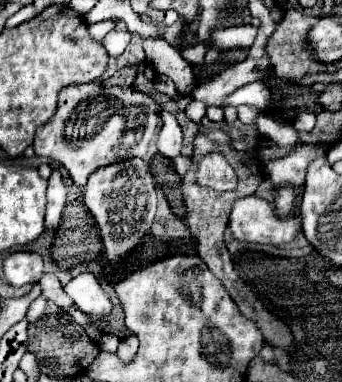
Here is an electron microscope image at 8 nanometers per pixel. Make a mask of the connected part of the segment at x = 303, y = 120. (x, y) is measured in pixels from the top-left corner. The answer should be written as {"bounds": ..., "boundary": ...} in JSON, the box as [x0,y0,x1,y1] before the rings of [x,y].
{"bounds":[294,112,316,132],"boundary":[[[304,112],[304,114],[300,114],[300,116],[296,118],[294,126],[296,126],[298,132],[312,132],[314,126],[316,126],[316,114],[312,114],[312,112]]]}

